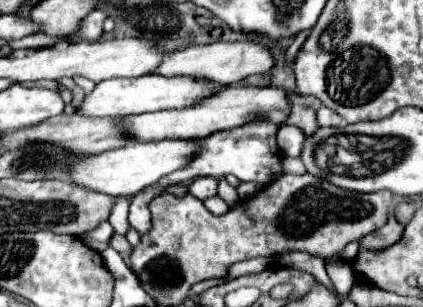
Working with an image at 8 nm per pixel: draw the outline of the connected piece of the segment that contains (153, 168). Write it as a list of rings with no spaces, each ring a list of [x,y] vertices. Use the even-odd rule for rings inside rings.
[[[162,139],[162,141],[146,141],[146,143],[128,143],[126,147],[106,151],[100,155],[92,155],[88,159],[80,159],[72,163],[70,169],[70,181],[76,185],[86,185],[88,189],[108,193],[108,195],[124,195],[132,197],[138,191],[158,183],[162,177],[184,169],[190,163],[190,157],[194,157],[200,149],[198,139],[186,139],[186,141],[176,141],[176,139]]]

